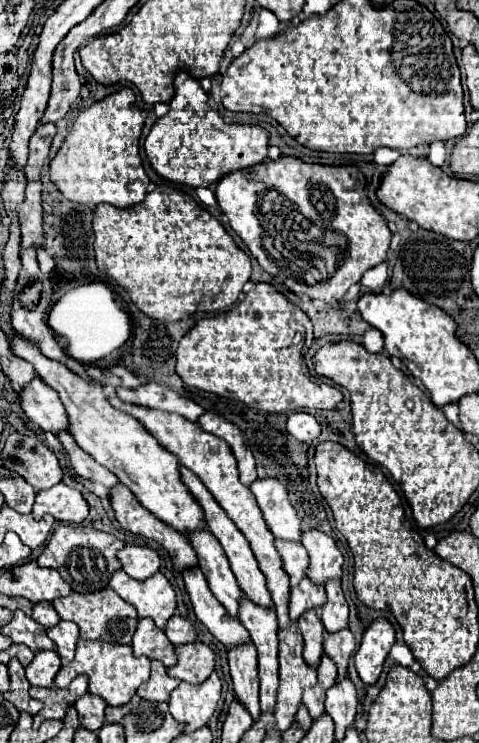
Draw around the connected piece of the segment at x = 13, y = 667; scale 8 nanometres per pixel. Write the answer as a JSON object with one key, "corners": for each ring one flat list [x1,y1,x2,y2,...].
{"corners":[[11,659,7,663,9,669,9,679,11,679,11,689,7,693,3,693,3,697,7,701,11,701,17,711,27,711,31,715,37,715,43,707,43,703,39,703,37,699,33,699,29,695,29,681,25,677,25,669,21,667,21,663,17,659]]}

